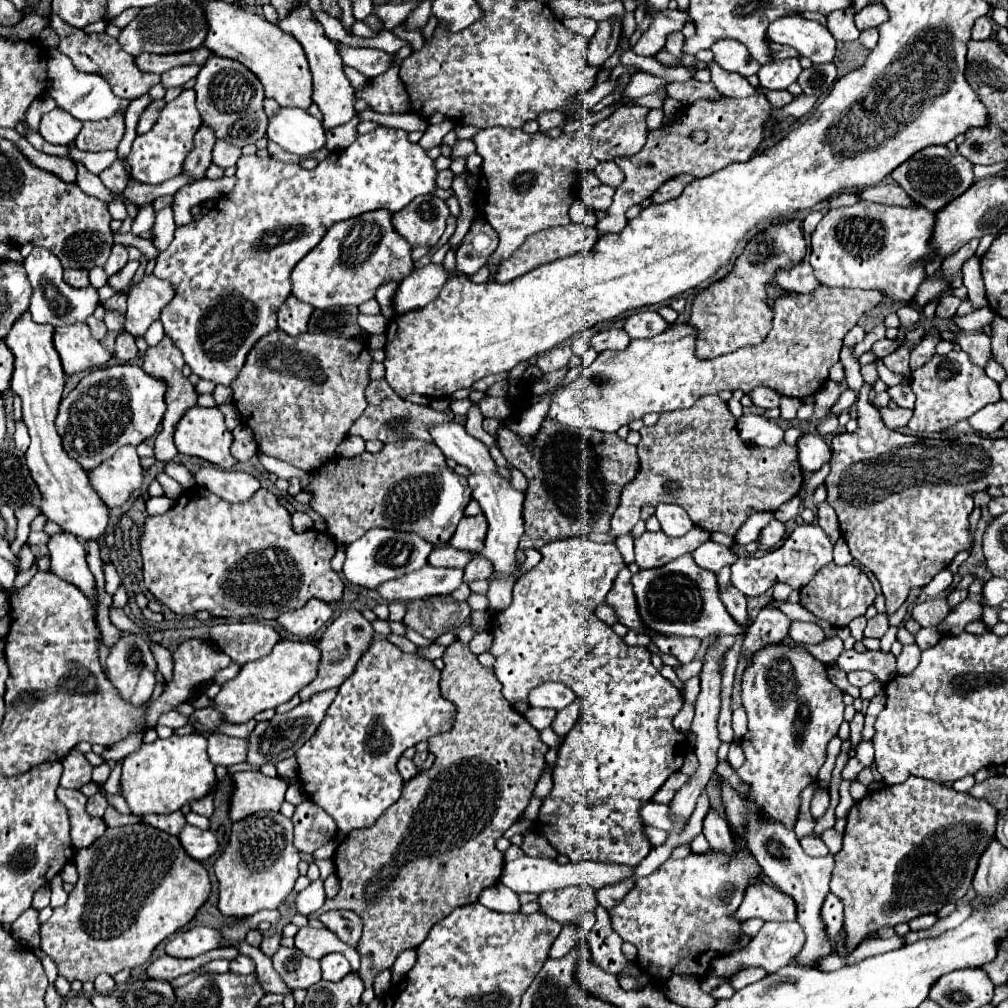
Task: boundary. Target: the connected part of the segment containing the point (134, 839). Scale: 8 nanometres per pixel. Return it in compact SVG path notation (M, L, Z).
M149 824L107 828L93 846L77 850L75 866L79 870L79 880L67 904L53 908L53 916L41 926L41 950L57 962L59 974L69 982L95 980L101 972L113 976L119 970L145 964L155 946L189 924L211 894L207 868L183 850L177 836Z

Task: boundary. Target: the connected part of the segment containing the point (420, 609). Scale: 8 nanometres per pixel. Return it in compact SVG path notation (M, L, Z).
M435 596L409 602L403 622L421 636L435 640L445 632L455 632L465 626L469 616L471 608L467 602L457 602L453 596Z

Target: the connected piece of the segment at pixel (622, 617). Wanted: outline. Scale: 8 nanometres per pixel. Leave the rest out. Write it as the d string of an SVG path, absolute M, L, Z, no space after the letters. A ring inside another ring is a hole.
M623 566L623 570L619 570L619 574L613 582L613 588L609 590L609 594L605 598L605 604L615 610L617 618L623 626L641 630L643 624L641 624L641 618L637 612L637 602L635 602L633 588L631 588L631 572L627 566Z

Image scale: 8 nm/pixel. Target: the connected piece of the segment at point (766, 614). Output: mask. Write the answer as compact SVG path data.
M763 608L745 632L741 658L749 660L755 650L761 650L767 644L781 642L789 636L789 626L791 620L779 608Z

